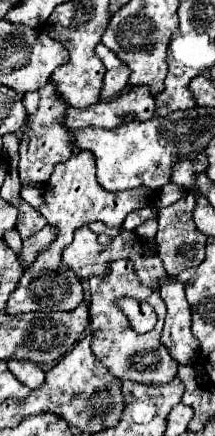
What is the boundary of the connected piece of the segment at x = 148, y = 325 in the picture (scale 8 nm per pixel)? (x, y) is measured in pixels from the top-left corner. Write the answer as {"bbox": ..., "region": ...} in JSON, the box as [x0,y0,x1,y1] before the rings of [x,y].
{"bbox":[116,297,156,333],"region":[[[122,297],[116,303],[136,333],[146,333],[156,325],[156,313],[148,303],[136,301],[132,297]]]}

